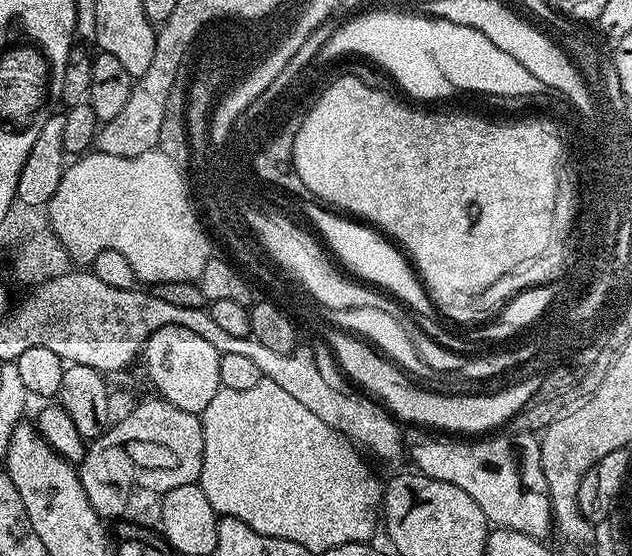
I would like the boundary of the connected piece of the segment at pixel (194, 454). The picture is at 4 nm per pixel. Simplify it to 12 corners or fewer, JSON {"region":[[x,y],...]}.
{"region":[[152,395],[87,446],[102,480],[199,482],[202,423]]}

